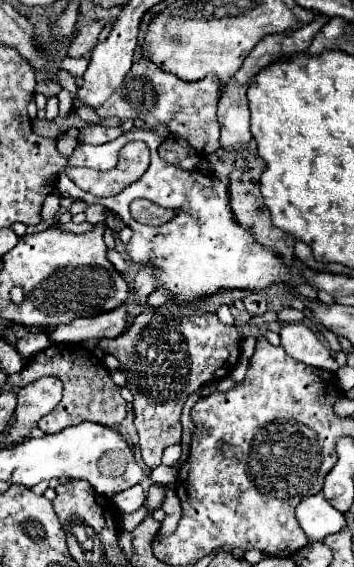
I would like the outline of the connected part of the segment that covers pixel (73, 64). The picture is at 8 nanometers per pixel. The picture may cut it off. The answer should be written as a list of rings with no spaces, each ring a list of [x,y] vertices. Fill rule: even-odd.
[[[66,57],[66,59],[60,63],[60,69],[68,71],[74,79],[84,77],[86,67],[88,67],[88,61],[86,61],[86,59],[72,59],[72,57]]]

